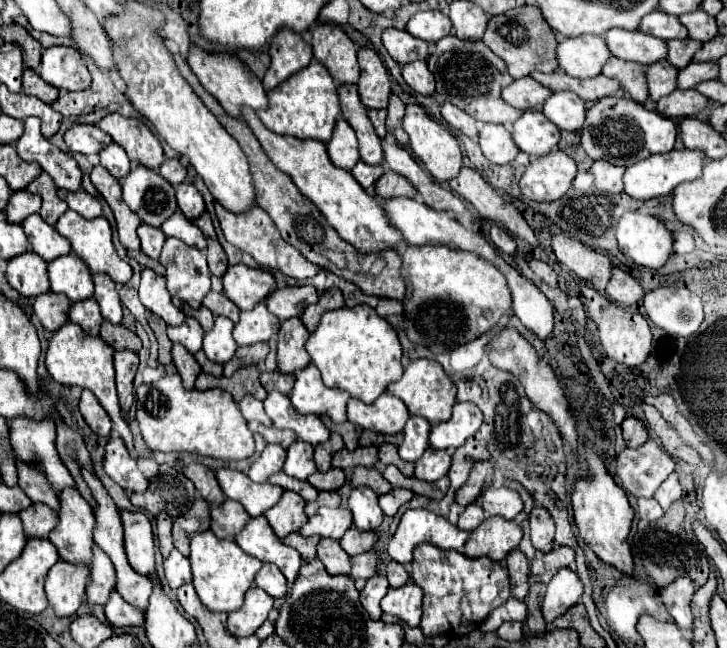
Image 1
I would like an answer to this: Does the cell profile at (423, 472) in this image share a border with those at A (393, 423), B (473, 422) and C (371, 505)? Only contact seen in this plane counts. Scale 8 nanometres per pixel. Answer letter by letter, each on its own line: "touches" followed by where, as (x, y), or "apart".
A: apart
B: touches (439, 449)
C: apart

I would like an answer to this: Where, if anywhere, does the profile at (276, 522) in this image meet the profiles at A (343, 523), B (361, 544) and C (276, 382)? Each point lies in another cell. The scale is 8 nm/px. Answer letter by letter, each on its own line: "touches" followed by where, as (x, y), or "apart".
A: touches (303, 524)
B: apart
C: apart

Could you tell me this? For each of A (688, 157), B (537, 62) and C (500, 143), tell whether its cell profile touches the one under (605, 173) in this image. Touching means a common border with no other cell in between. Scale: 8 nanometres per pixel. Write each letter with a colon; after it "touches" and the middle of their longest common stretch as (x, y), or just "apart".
A: touches (622, 179)
B: apart
C: apart

